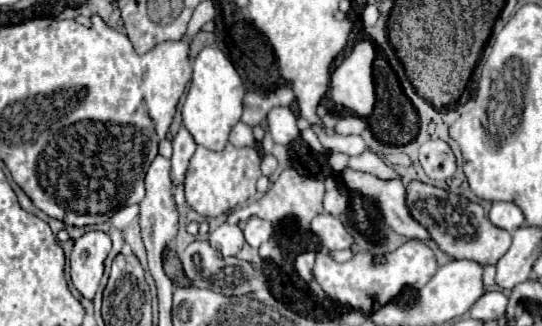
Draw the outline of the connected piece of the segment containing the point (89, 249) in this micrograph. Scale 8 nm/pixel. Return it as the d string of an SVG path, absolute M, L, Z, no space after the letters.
M93 230L83 234L71 252L71 280L73 286L81 292L83 298L93 300L101 276L103 276L103 262L111 250L111 238L101 232Z

